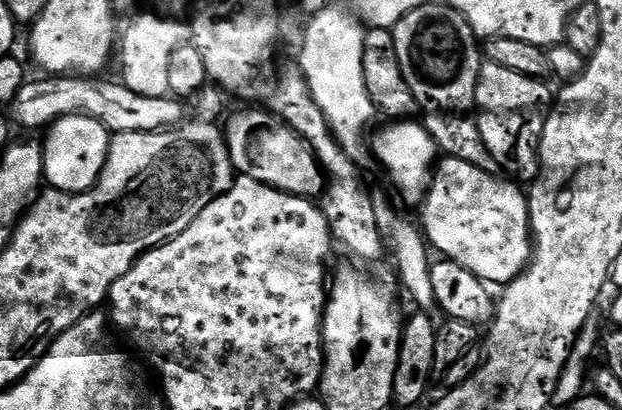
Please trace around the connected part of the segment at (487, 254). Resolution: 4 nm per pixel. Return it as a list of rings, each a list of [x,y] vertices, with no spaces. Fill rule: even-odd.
[[[444,157],[422,202],[422,232],[427,244],[447,260],[466,267],[481,281],[497,287],[507,285],[523,273],[532,259],[528,199],[525,190],[520,189],[523,188],[519,184],[503,176],[462,163],[462,159]]]

